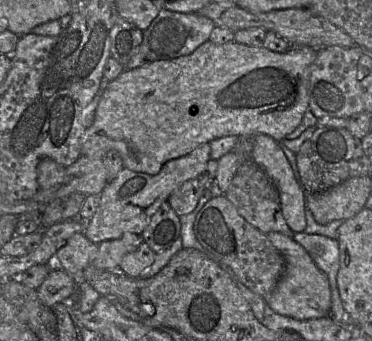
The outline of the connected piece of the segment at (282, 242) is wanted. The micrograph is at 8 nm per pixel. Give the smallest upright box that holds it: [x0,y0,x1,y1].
[266,232,332,320]

